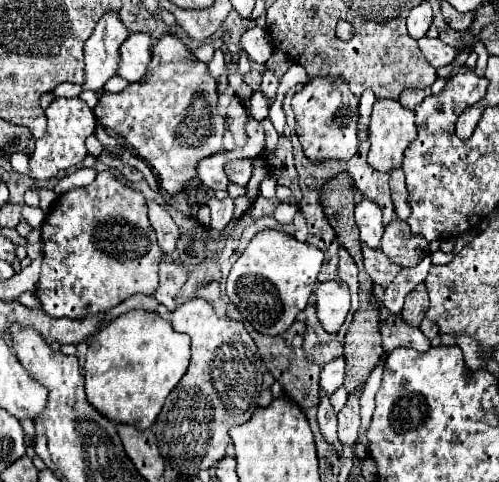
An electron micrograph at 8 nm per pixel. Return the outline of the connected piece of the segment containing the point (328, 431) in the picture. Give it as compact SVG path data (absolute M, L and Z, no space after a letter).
M321 395L319 397L319 411L317 411L317 419L319 419L319 427L321 427L321 433L323 437L335 445L337 453L341 453L341 443L337 439L337 417L335 417L335 411L329 403L329 397Z

